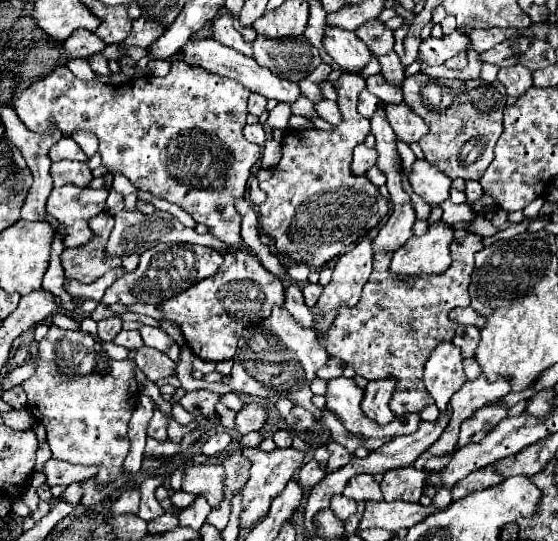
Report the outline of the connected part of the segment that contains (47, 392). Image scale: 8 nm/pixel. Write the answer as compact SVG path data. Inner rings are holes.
M52 325L38 343L36 371L22 383L22 389L28 395L28 409L36 421L46 427L52 457L76 465L98 467L100 475L96 475L94 481L82 483L82 505L100 503L104 497L120 491L128 481L128 477L122 475L122 463L130 449L126 431L138 399L134 361L108 359L100 343L88 333L66 331ZM100 483L108 483L108 487L96 489Z

